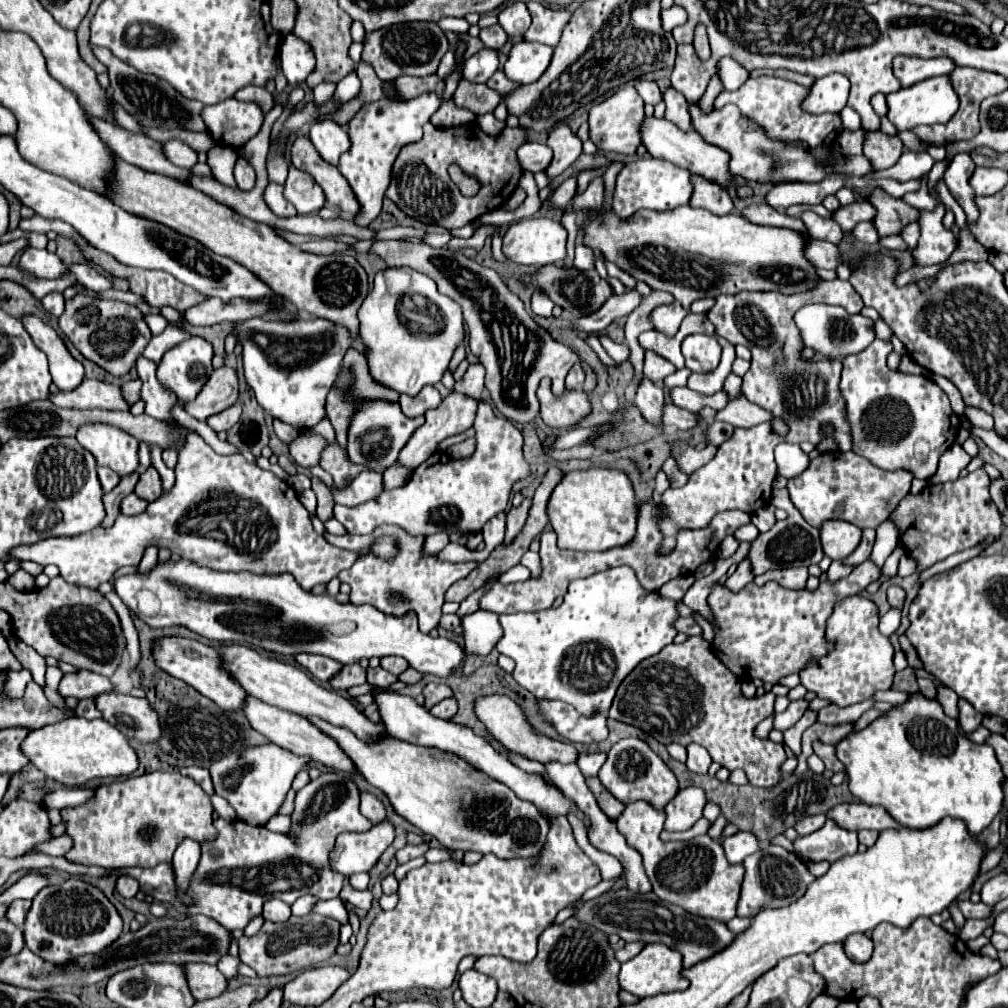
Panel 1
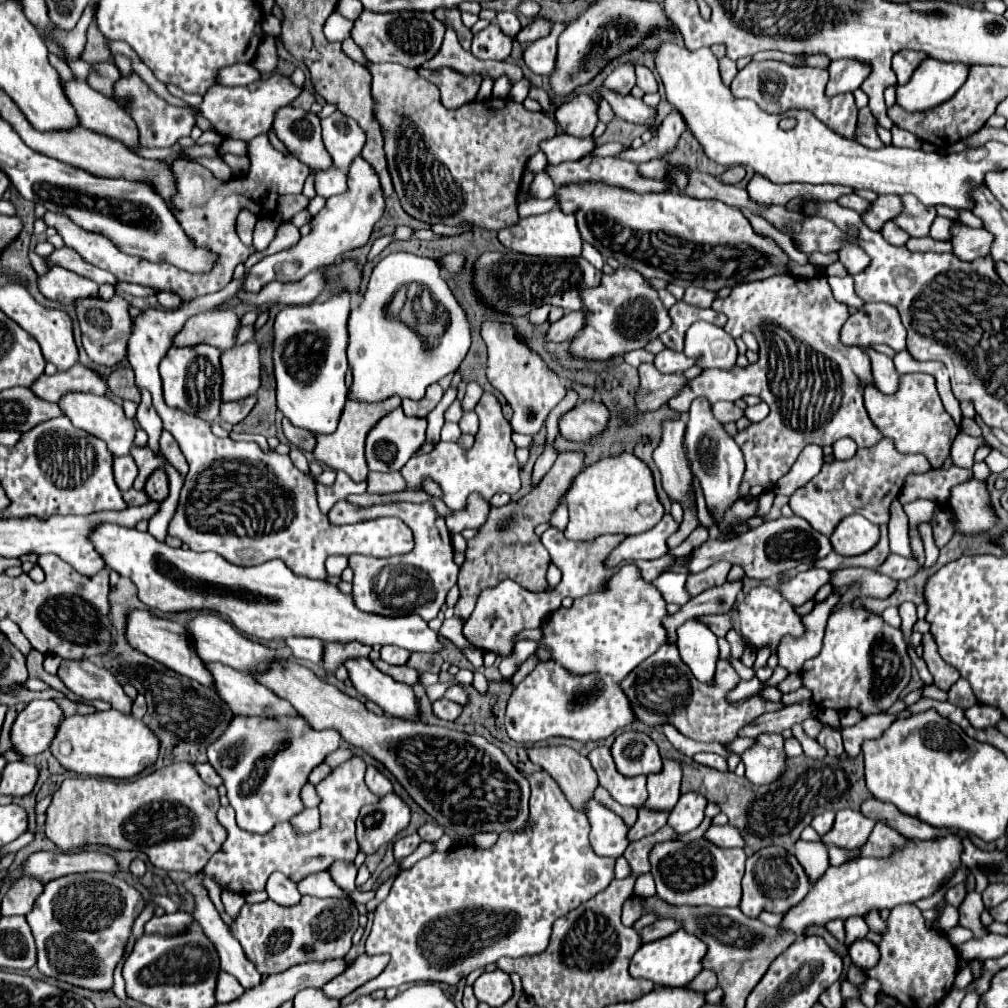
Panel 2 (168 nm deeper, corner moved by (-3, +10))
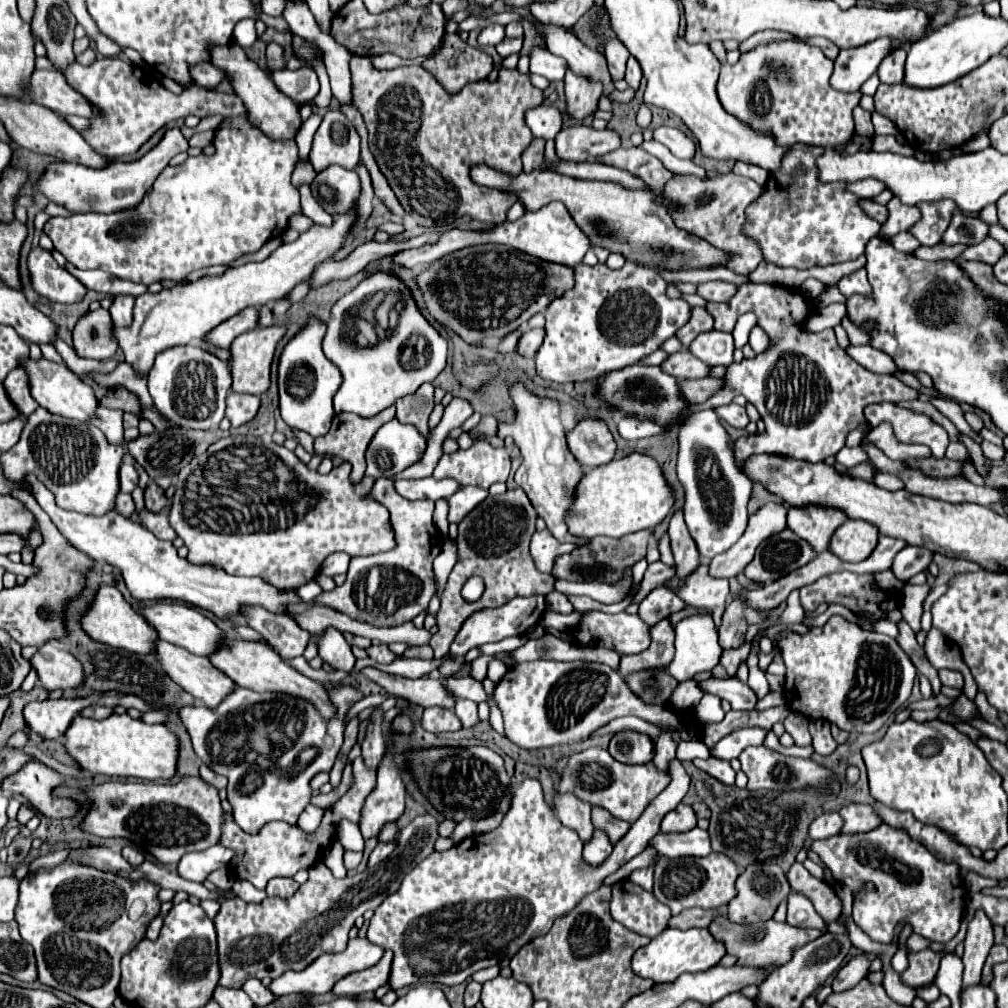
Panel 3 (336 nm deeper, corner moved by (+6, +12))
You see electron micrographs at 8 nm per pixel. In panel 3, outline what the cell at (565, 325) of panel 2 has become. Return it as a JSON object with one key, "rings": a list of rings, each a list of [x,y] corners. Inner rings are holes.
{"rings":[[[530,328],[524,330],[520,340],[518,340],[518,354],[532,358],[538,352],[540,344],[542,344],[542,336],[544,336],[542,328],[540,330],[530,330]]]}

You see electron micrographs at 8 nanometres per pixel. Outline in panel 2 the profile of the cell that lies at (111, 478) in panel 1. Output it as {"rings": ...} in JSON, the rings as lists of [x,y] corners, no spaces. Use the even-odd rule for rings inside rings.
{"rings":[[[131,456],[113,458],[113,476],[115,476],[115,482],[117,482],[121,492],[125,492],[133,486],[135,474],[137,474],[137,466],[135,466]]]}

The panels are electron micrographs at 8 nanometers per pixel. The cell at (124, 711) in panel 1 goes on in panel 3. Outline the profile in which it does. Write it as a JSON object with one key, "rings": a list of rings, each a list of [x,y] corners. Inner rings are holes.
{"rings":[[[44,644],[30,658],[32,668],[38,674],[38,680],[48,690],[68,690],[82,684],[82,666],[78,660],[64,648],[56,644]]]}

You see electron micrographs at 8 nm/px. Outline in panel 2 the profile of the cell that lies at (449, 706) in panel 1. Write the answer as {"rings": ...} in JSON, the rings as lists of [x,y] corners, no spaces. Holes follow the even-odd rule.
{"rings":[[[441,698],[441,700],[433,702],[433,712],[443,720],[455,720],[461,714],[461,706],[457,702]]]}

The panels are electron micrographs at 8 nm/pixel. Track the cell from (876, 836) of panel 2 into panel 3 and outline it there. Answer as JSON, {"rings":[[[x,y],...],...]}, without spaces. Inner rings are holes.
{"rings":[[[882,824],[878,830],[862,834],[838,834],[816,840],[812,850],[832,872],[832,878],[852,890],[852,918],[870,938],[890,944],[896,936],[894,928],[900,922],[912,926],[914,934],[930,942],[948,942],[956,936],[968,898],[960,866],[930,854],[928,848],[914,842],[906,830]],[[868,882],[874,886],[874,892],[864,890],[862,884]]]}

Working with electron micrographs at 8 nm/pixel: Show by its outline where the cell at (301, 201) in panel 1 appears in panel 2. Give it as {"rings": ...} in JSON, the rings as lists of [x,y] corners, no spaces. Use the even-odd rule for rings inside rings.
{"rings":[[[331,168],[331,170],[315,174],[315,192],[317,192],[317,196],[331,198],[335,194],[343,194],[343,190],[347,190],[345,172],[341,172],[337,168]]]}

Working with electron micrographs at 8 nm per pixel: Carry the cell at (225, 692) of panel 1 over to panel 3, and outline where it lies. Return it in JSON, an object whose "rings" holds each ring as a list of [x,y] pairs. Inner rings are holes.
{"rings":[[[100,584],[98,592],[94,596],[94,602],[80,618],[80,626],[92,640],[110,644],[114,648],[126,648],[128,652],[136,652],[136,654],[148,654],[150,640],[158,640],[154,636],[154,628],[150,628],[150,624],[146,624],[146,620],[142,620],[138,610],[134,610],[122,598],[122,594],[114,586],[108,586],[108,584]]]}

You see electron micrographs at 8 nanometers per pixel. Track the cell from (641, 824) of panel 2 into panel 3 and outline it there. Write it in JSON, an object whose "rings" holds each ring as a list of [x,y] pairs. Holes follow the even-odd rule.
{"rings":[[[670,760],[668,770],[672,774],[672,782],[630,826],[630,832],[614,846],[614,852],[608,856],[602,868],[586,868],[586,864],[582,864],[582,840],[578,840],[570,828],[562,826],[562,822],[546,806],[540,782],[532,778],[524,780],[514,790],[510,810],[496,830],[488,834],[474,834],[446,852],[434,852],[422,864],[418,864],[418,868],[414,868],[406,880],[402,880],[398,892],[394,892],[374,910],[368,928],[368,940],[394,952],[390,986],[394,990],[412,984],[456,986],[466,982],[474,972],[496,966],[504,958],[512,958],[524,944],[546,934],[556,918],[570,912],[582,900],[582,896],[600,888],[608,874],[616,872],[622,864],[638,856],[650,842],[650,836],[660,832],[662,818],[682,802],[690,788],[690,776],[678,760]]]}

